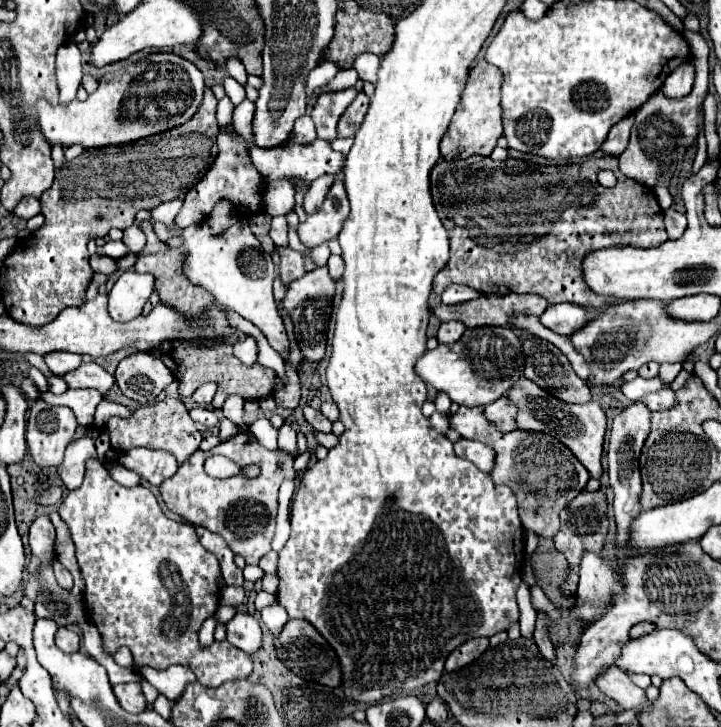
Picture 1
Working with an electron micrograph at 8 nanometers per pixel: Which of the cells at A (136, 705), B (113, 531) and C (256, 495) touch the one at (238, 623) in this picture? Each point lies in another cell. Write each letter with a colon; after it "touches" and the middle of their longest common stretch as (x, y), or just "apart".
A: apart
B: touches (237, 647)
C: apart

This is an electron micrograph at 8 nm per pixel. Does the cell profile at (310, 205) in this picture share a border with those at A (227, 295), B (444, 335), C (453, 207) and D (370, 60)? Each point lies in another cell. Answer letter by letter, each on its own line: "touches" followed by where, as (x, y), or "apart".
A: apart
B: apart
C: apart
D: apart

